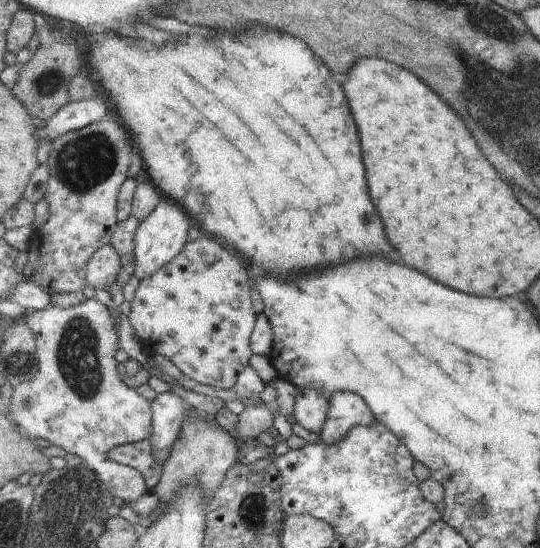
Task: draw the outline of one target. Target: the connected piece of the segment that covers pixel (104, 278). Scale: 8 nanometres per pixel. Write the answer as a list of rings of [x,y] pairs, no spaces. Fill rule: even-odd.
[[[115,245],[101,248],[88,268],[88,282],[96,290],[109,291],[111,286],[119,282],[123,270],[122,253]]]

